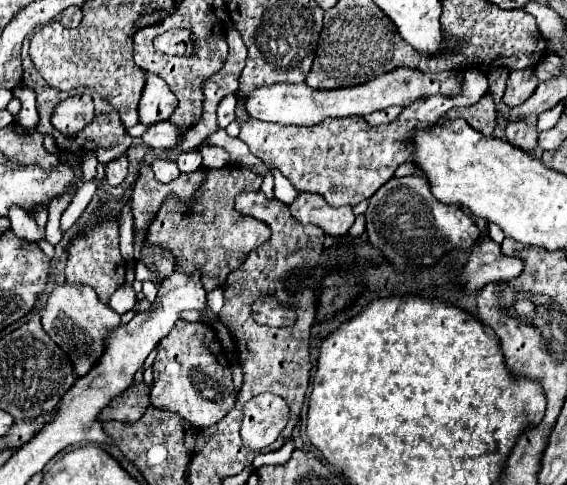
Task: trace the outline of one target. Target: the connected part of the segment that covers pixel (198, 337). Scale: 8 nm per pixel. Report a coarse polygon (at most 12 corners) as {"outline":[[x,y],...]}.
{"outline":[[179,319],[158,345],[152,407],[194,427],[236,405],[222,345]]}

